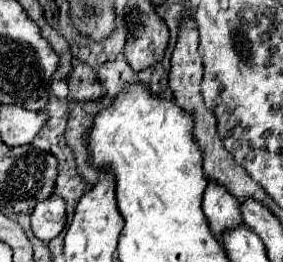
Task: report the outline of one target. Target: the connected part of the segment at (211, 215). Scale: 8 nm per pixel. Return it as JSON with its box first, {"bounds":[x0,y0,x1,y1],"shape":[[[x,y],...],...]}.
{"bounds":[203,183,243,237],"shape":[[[209,183],[203,195],[203,211],[209,219],[209,227],[215,237],[223,237],[225,231],[243,225],[241,203],[217,183]]]}

